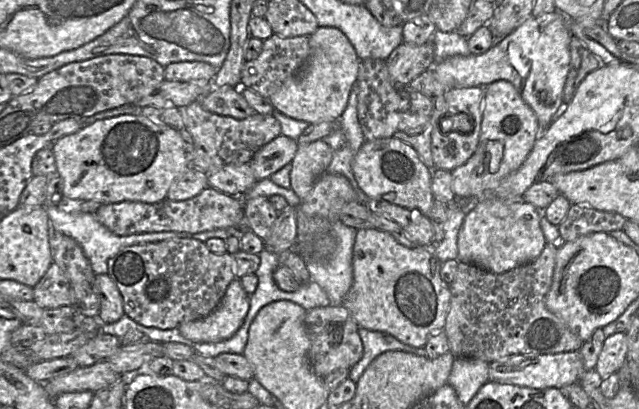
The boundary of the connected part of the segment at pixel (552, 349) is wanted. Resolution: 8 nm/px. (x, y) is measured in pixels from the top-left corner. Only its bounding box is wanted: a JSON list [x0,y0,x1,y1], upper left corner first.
[443,243,583,363]

